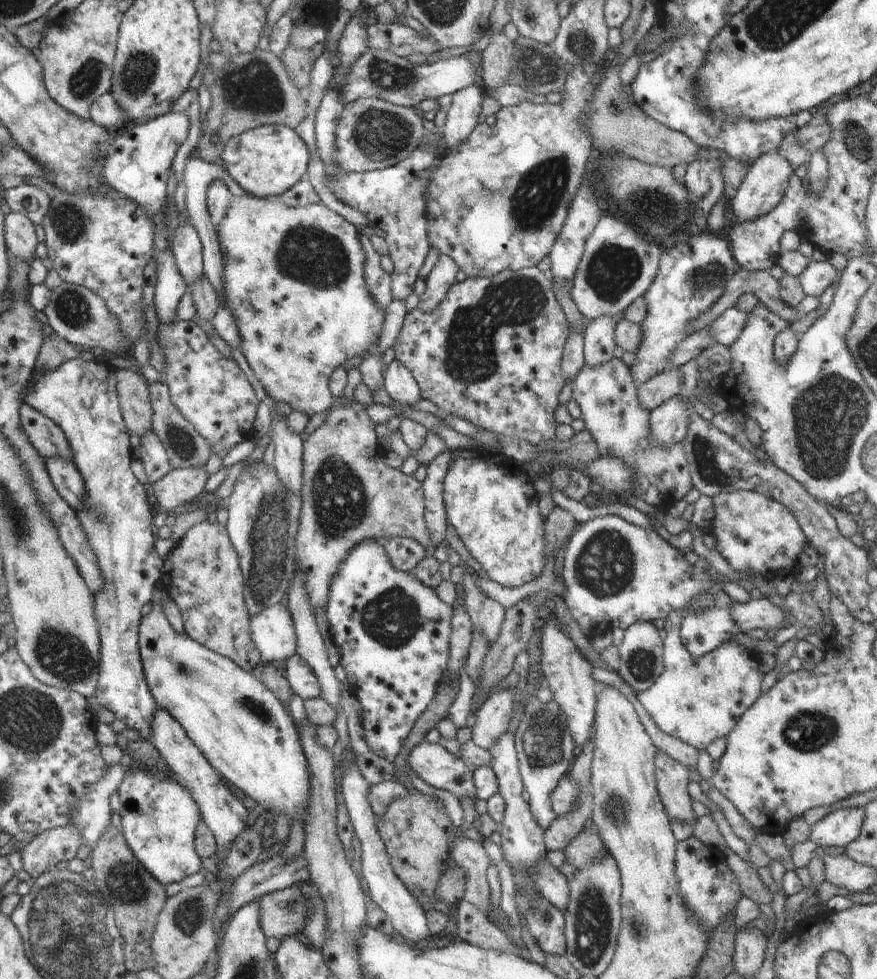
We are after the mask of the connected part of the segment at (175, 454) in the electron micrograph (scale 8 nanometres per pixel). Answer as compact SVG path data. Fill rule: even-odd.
M149 382L149 395L153 410L152 430L159 436L159 441L166 449L172 469L203 468L211 455L211 448L203 436L186 420L172 404L168 387L164 382Z

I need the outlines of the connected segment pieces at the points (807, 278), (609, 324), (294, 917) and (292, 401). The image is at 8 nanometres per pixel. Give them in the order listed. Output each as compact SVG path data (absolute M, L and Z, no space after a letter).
M827 260L822 262L810 261L810 264L802 274L799 274L798 278L807 295L822 298L828 287L838 284L841 272Z
M599 316L588 321L584 331L583 355L585 364L591 367L608 362L613 357L615 326L617 322L611 316Z
M302 883L262 895L259 900L259 923L266 938L294 936L303 929L308 910L299 886Z
M245 193L243 196L233 196L227 213L222 222L217 226L217 237L221 244L223 260L223 304L231 309L232 316L240 335L239 349L244 358L247 358L252 372L258 382L262 384L269 400L286 402L293 411L308 415L322 414L334 404L328 394L328 380L335 368L342 367L348 359L352 361L354 356L363 356L371 349L373 340L378 339L384 324L385 312L378 308L372 300L364 278L365 254L357 229L352 223L326 207L324 203L306 205L305 207L289 207L278 198L262 198Z

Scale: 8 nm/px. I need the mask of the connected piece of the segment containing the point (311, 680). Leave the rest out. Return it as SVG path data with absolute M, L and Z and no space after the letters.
M298 654L286 659L286 680L292 692L303 701L321 697L319 680L308 663Z

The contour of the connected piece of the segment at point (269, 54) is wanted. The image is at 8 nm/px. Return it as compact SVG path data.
M256 47L253 51L227 59L224 68L215 70L215 81L209 86L209 92L212 105L204 114L204 118L201 118L201 136L191 152L194 157L204 159L208 163L216 163L226 143L236 135L264 125L284 125L295 129L309 113L306 100L300 96L298 87L288 76L283 62L270 49L262 50Z

